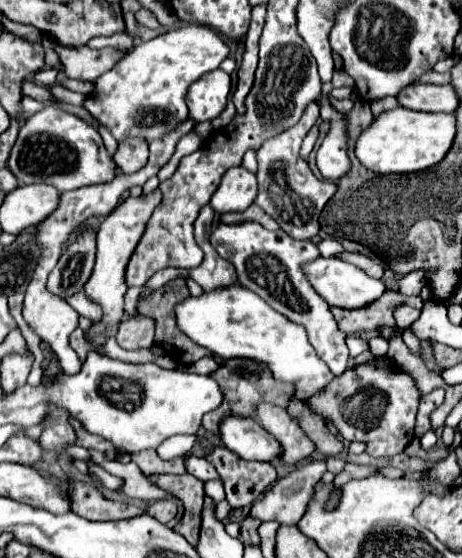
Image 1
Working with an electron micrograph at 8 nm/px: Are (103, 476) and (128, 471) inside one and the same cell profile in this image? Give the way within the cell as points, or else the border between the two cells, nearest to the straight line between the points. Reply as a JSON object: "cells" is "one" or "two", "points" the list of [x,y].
{"cells":"two","points":[[96,464],[100,467],[103,467],[103,469],[111,473],[111,475],[121,477],[124,480],[123,487],[119,491],[110,492],[102,488]]}

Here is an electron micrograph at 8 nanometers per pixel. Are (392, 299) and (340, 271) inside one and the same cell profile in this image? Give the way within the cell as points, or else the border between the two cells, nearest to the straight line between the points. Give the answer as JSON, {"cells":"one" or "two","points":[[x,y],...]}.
{"cells":"two","points":[[331,308],[337,307],[345,310],[360,310],[362,307],[367,307],[370,303],[376,302],[387,291],[387,288],[389,286]]}

